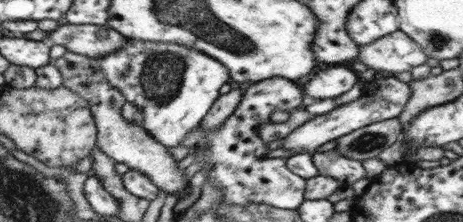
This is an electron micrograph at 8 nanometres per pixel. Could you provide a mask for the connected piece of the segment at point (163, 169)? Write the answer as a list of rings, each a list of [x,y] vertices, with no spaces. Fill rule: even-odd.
[[[67,51],[51,63],[61,72],[62,85],[87,100],[97,130],[96,148],[116,163],[125,163],[130,169],[143,173],[159,189],[163,189],[169,195],[175,195],[178,200],[191,197],[191,180],[185,177],[185,169],[179,169],[178,162],[169,154],[168,149],[152,138],[142,125],[123,118],[122,107],[127,102],[125,96],[107,82],[105,74],[99,70],[99,60],[95,56],[89,57]]]

